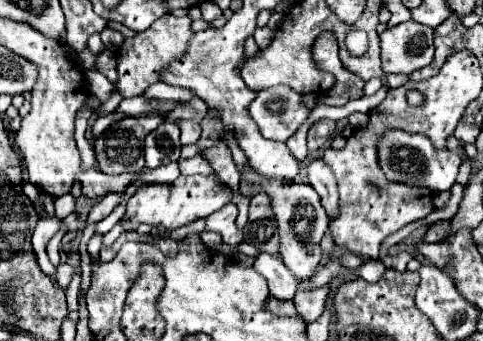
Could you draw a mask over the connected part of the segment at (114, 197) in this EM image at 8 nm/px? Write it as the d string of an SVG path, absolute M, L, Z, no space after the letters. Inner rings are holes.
M106 194L106 198L102 198L98 204L92 206L92 210L88 214L88 222L98 222L98 220L106 218L120 202L122 202L122 194Z

